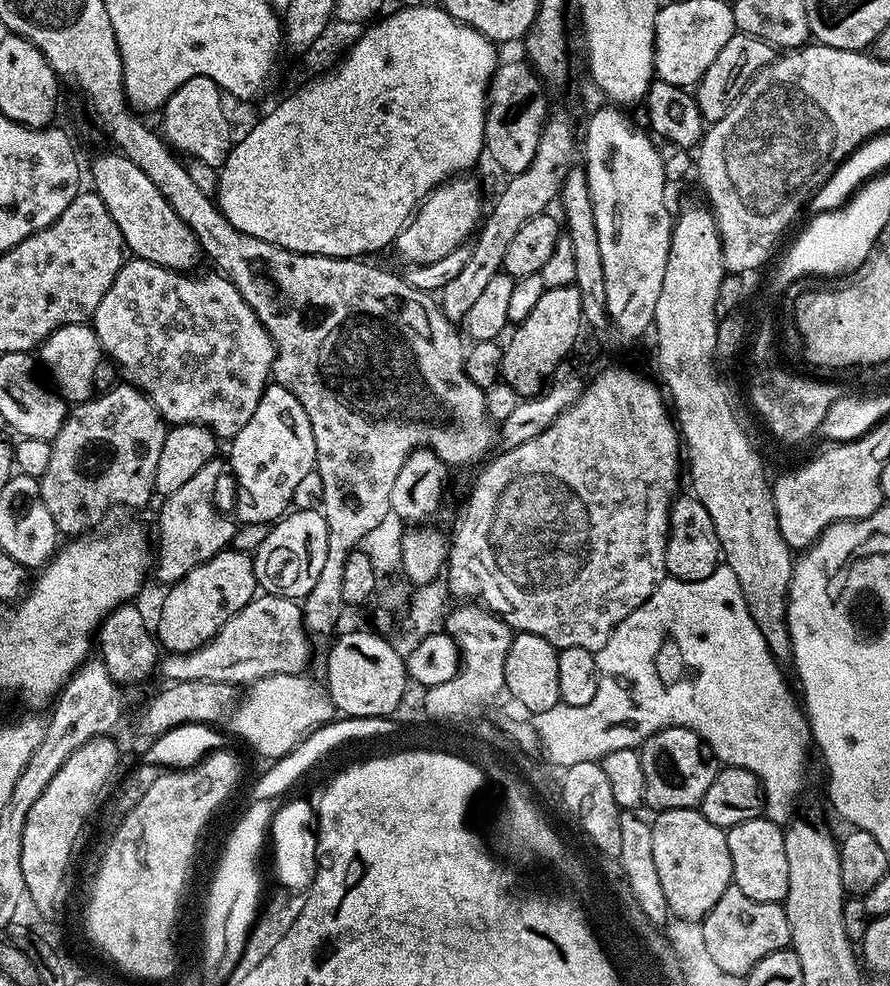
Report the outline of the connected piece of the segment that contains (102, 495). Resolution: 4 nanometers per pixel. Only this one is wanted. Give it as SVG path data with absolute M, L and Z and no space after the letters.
M120 382L117 388L102 392L69 411L62 430L52 441L50 467L39 479L42 500L50 509L57 533L64 538L75 538L99 529L100 519L115 504L144 508L154 500L154 470L158 470L158 458L162 455L162 442L166 442L169 425L160 417L147 394L134 384Z

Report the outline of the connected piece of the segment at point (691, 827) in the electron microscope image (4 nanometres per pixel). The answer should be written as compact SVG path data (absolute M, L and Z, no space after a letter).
M699 807L694 808L675 808L674 810L660 810L655 813L656 820L651 821L653 832L653 850L654 850L654 865L658 870L659 881L662 882L662 891L666 896L668 903L668 911L677 920L703 921L704 915L711 910L714 902L718 902L718 898L722 898L722 894L733 887L732 882L732 863L730 862L730 846L728 845L728 833L725 829L714 826L714 822L710 822L710 818L703 816Z

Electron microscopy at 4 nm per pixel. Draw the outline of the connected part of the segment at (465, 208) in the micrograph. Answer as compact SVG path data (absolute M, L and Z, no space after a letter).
M453 178L444 181L421 200L407 226L396 235L394 251L405 260L405 265L429 264L446 258L450 250L458 250L465 245L468 235L477 231L482 220L480 212L480 188L468 178Z

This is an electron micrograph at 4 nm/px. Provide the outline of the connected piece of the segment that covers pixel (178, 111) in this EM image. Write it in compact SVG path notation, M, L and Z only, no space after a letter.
M195 76L182 82L182 86L178 86L174 94L170 94L159 113L161 116L158 132L165 145L177 153L185 152L192 160L200 160L206 166L219 169L220 165L226 162L234 143L232 124L224 113L220 96L222 97L222 90L205 76Z

